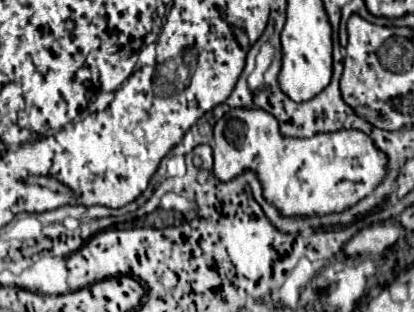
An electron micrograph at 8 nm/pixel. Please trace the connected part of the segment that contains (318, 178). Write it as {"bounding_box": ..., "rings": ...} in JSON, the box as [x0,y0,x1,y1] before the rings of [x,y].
{"bounding_box":[213,109,387,217],"rings":[[[231,109],[215,123],[213,137],[213,175],[225,183],[235,179],[245,171],[253,171],[261,183],[263,197],[271,203],[283,217],[319,217],[329,213],[341,213],[363,197],[367,197],[387,173],[387,155],[371,141],[369,135],[357,129],[345,129],[335,133],[317,133],[311,139],[291,139],[283,137],[279,123],[273,115],[263,109]]]}

